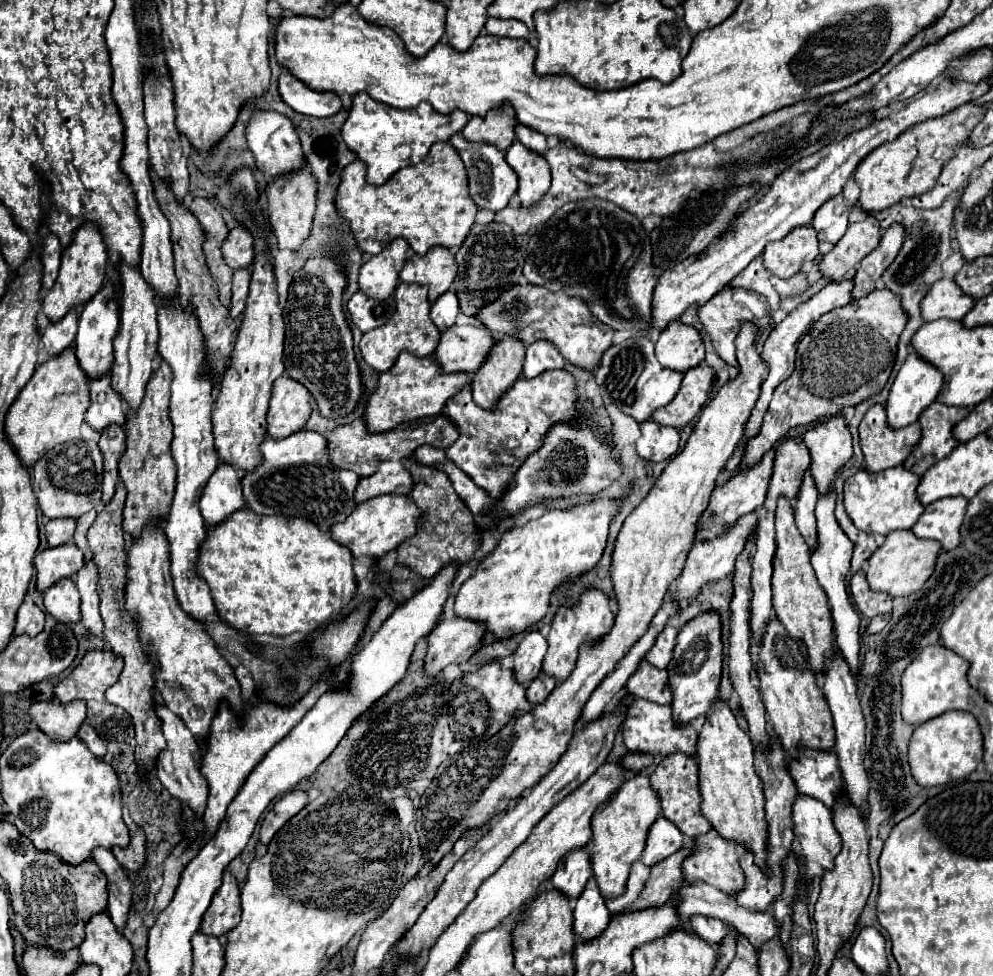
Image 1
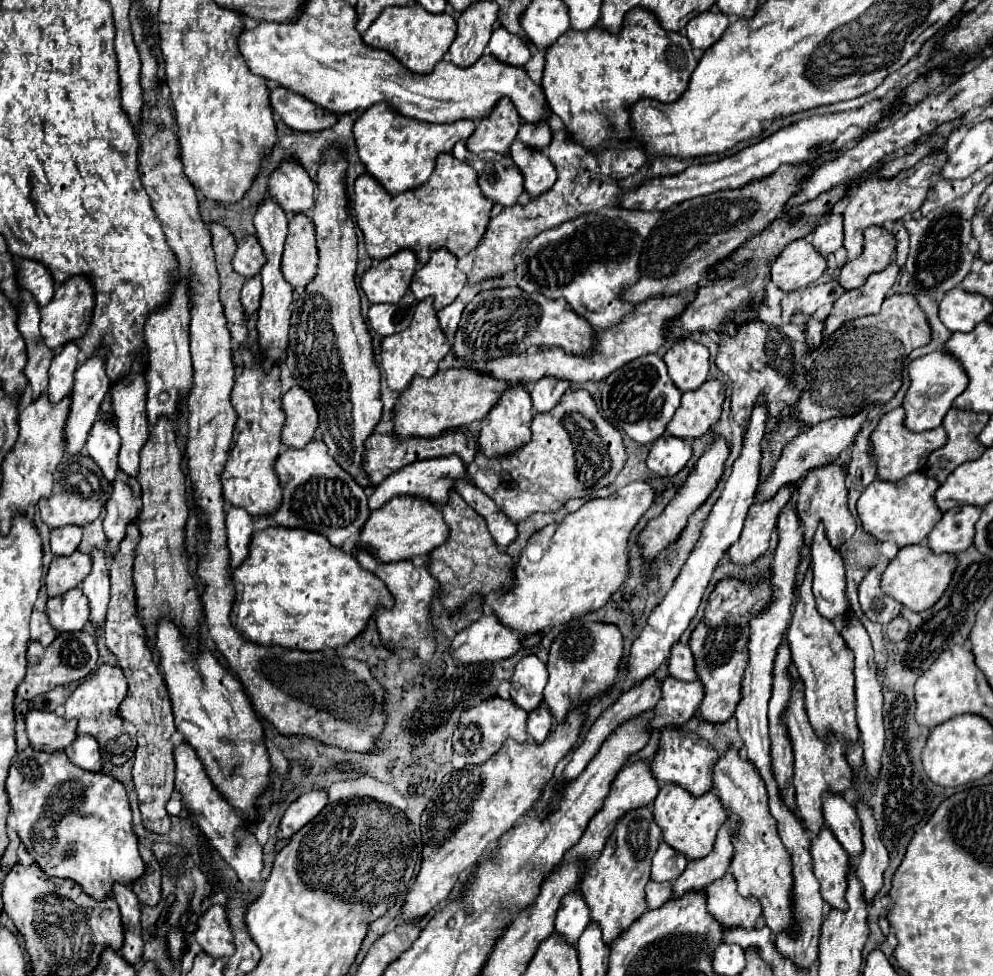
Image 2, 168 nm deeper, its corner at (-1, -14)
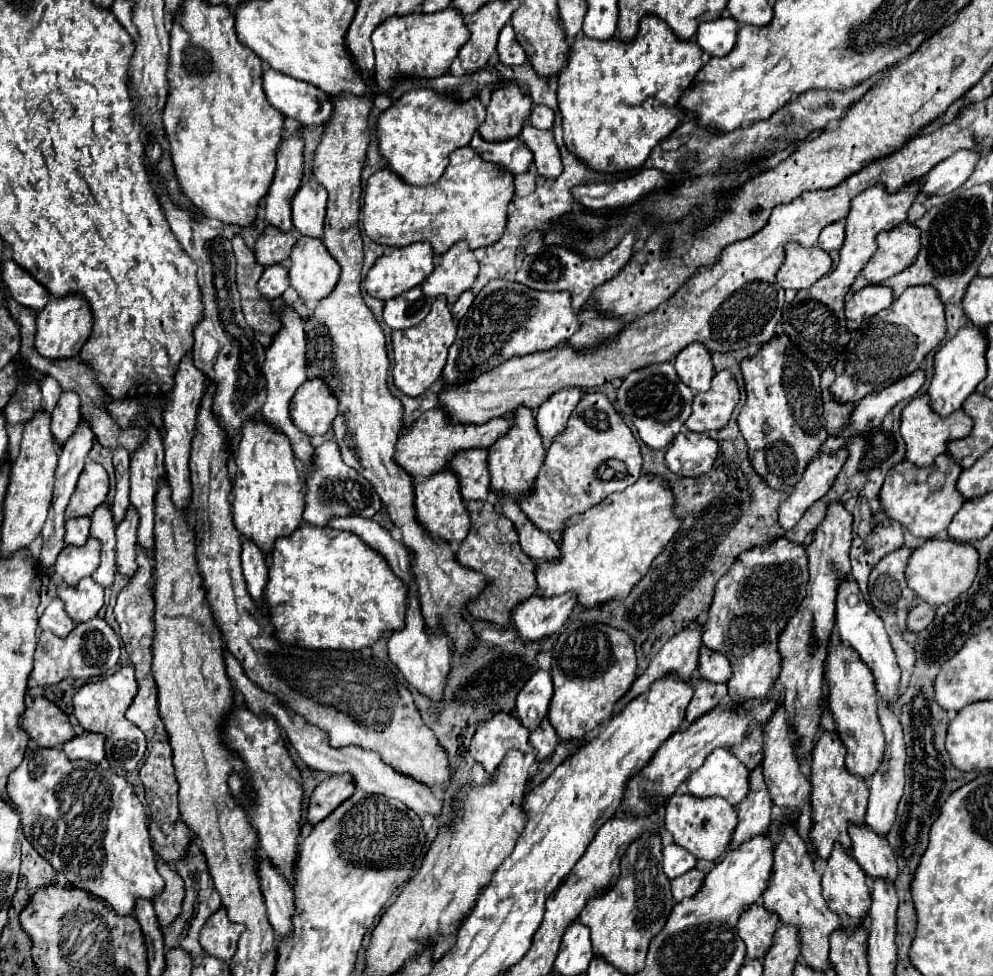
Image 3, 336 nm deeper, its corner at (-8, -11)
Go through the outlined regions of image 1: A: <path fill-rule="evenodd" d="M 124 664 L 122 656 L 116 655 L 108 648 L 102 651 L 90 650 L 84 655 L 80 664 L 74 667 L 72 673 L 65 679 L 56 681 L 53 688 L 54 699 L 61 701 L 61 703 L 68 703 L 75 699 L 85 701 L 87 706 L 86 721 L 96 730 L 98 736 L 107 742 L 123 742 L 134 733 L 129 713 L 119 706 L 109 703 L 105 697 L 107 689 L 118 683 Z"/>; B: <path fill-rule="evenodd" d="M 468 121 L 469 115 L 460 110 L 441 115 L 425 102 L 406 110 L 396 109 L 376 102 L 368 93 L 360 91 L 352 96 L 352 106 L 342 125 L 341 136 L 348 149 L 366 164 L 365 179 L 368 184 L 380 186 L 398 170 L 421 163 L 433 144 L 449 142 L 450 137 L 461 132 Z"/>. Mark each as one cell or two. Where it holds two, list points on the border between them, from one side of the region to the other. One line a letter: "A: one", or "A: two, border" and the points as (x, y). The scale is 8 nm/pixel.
A: one
B: one

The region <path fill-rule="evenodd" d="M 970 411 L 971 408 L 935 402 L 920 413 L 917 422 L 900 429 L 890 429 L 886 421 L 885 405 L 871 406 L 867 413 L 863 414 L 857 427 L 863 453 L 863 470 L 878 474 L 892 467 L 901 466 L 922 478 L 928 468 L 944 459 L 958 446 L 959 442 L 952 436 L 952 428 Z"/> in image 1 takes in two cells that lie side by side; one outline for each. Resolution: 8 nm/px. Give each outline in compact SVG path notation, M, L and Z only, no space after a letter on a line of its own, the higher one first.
M938 402L930 404L918 416L920 441L912 448L901 467L922 478L928 468L958 446L959 442L952 436L952 428L970 411L971 408L953 407Z
M880 404L871 406L867 413L863 414L857 429L863 453L863 470L877 474L892 467L902 466L921 437L920 424L917 422L900 429L890 429L886 421L885 405Z

